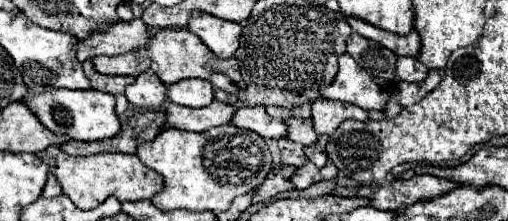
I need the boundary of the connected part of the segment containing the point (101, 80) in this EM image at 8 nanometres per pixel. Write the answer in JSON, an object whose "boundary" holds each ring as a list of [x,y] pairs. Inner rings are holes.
{"boundary":[[[88,59],[84,63],[84,75],[88,77],[88,81],[92,83],[92,89],[98,89],[98,91],[104,91],[104,93],[110,93],[116,97],[116,111],[118,115],[122,115],[128,107],[128,99],[124,95],[124,89],[126,85],[134,83],[132,77],[112,77],[112,75],[102,75],[94,69],[94,63],[92,59]]]}

